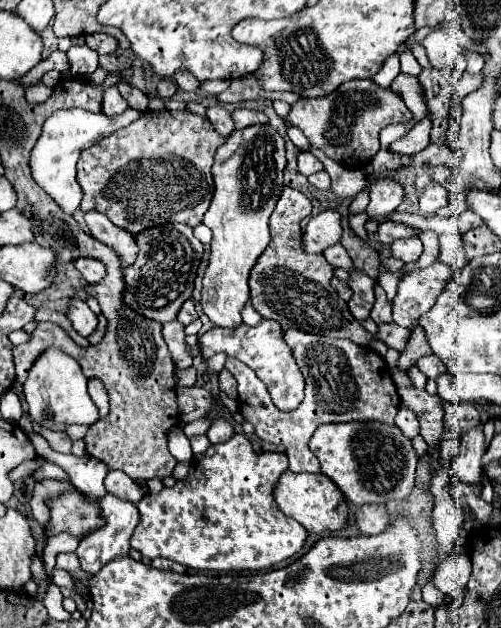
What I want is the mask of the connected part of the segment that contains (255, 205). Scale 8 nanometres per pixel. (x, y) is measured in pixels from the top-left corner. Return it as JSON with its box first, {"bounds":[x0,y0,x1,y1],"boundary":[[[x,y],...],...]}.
{"bounds":[200,124,284,328],"boundary":[[[270,124],[234,130],[214,156],[212,174],[216,188],[202,220],[212,230],[212,252],[204,272],[200,306],[218,328],[242,324],[242,308],[250,300],[250,270],[270,244],[268,222],[284,188],[284,168],[284,140]]]}

